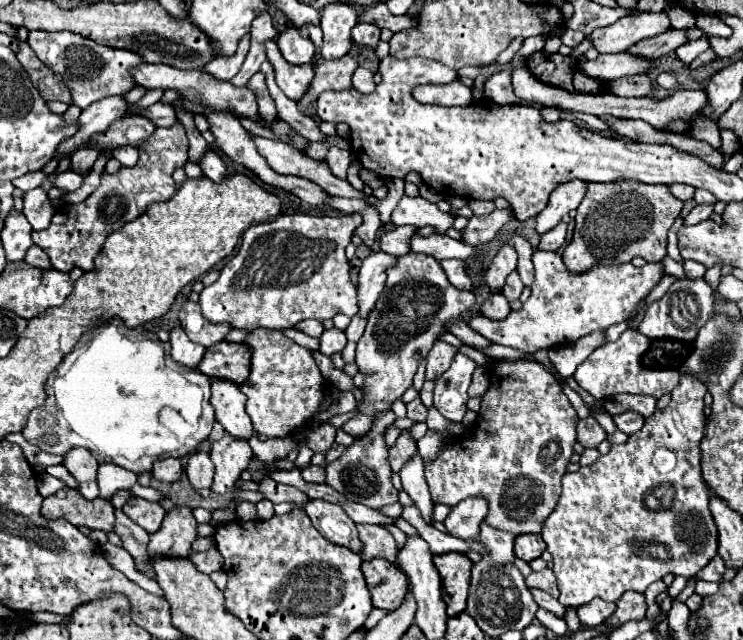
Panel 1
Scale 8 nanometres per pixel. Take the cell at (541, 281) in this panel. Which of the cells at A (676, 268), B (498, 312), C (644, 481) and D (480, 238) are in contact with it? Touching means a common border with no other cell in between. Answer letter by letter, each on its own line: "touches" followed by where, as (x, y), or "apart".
A: touches (663, 267)
B: touches (493, 319)
C: apart
D: apart

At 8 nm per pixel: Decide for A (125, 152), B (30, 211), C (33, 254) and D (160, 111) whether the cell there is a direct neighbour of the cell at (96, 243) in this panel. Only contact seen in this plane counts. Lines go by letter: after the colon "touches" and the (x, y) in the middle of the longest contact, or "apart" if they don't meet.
A: touches (137, 160)
B: touches (49, 223)
C: touches (45, 253)
D: touches (167, 127)

